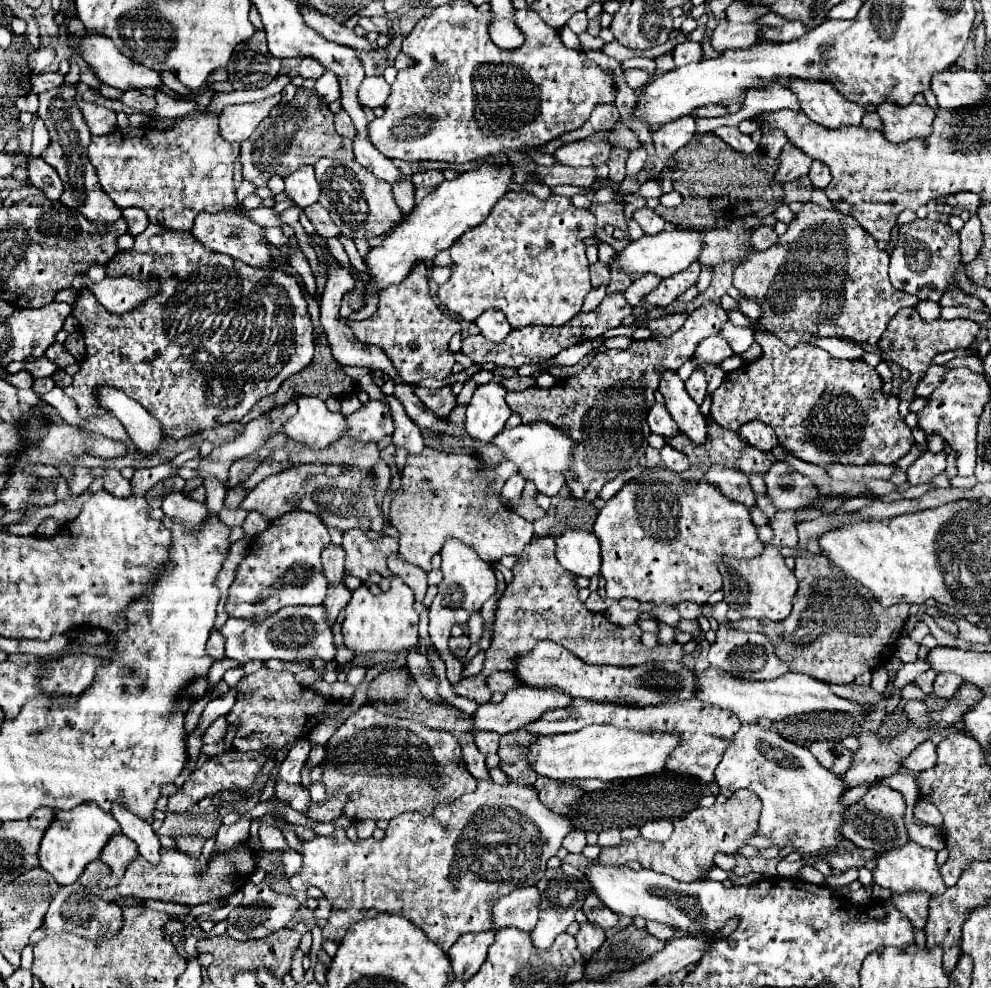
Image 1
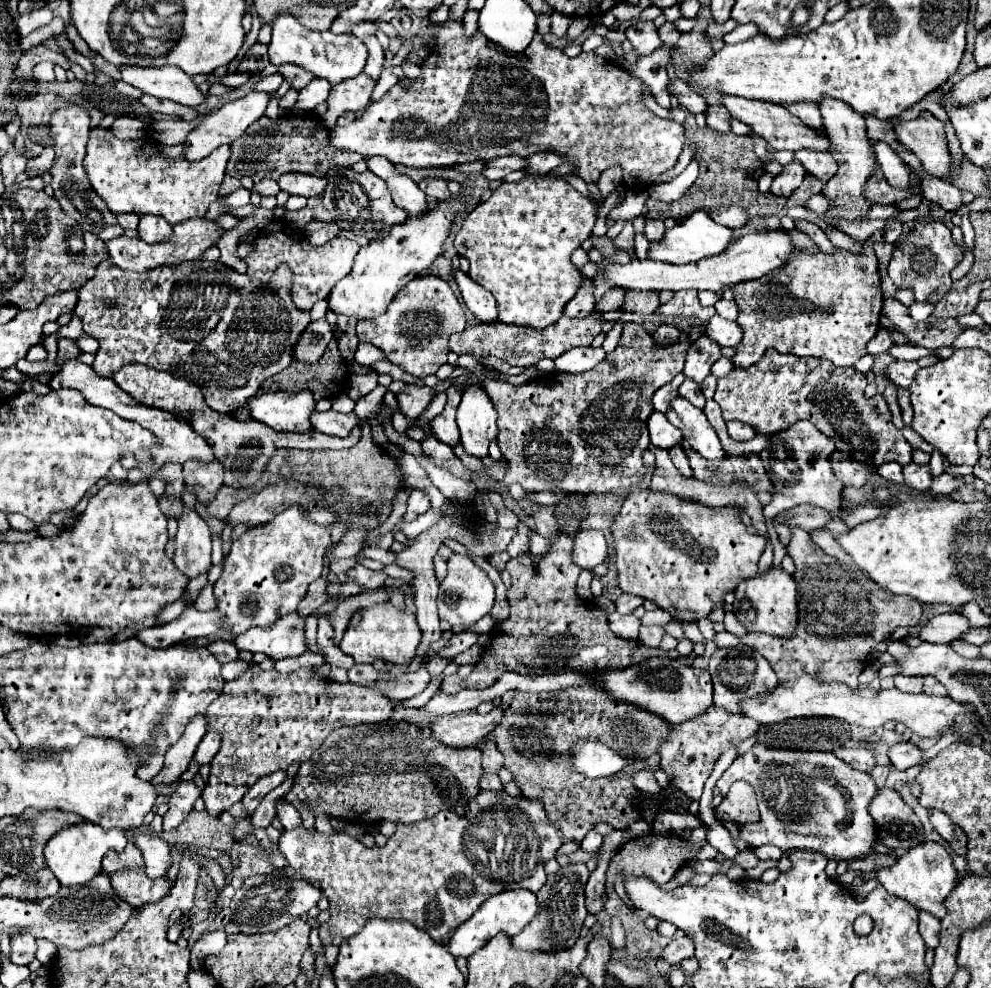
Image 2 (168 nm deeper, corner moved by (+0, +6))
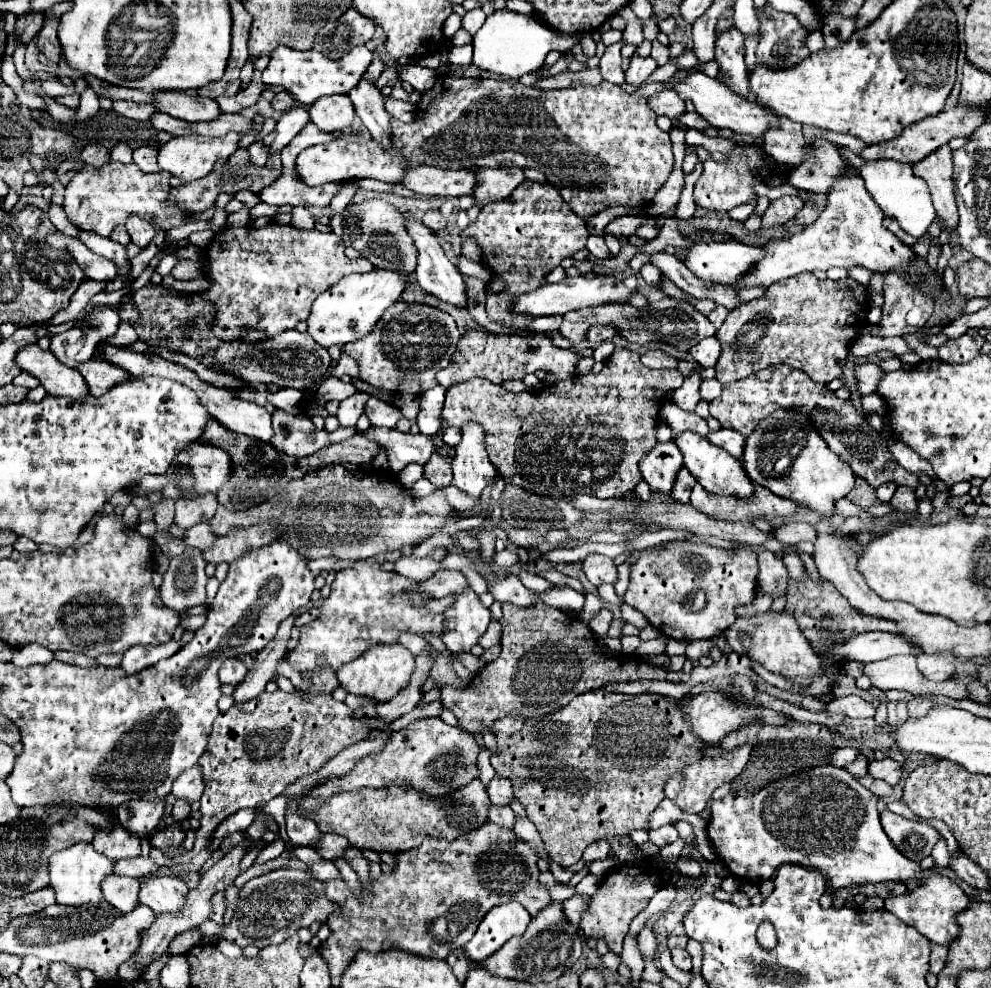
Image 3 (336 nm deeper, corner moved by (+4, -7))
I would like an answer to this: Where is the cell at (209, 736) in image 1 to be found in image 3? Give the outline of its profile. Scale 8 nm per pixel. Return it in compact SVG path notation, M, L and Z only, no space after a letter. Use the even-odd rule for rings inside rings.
M193 766L189 770L185 770L185 774L181 774L175 782L173 782L173 792L171 792L177 800L185 800L187 804L193 804L201 798L203 794L203 782L201 782L201 768Z

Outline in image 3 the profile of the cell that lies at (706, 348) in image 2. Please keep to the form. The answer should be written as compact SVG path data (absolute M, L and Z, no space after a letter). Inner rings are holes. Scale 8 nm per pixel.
M693 374L693 376L685 378L683 386L673 392L671 400L677 406L681 406L685 412L693 412L695 406L697 406L697 402L699 402L699 384L701 384L699 374Z

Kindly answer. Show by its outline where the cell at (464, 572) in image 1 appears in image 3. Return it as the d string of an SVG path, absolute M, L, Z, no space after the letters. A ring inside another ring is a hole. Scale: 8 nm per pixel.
M465 590L455 598L455 604L445 610L445 636L443 642L451 654L469 652L479 638L485 634L491 612L481 606L477 594L473 590Z

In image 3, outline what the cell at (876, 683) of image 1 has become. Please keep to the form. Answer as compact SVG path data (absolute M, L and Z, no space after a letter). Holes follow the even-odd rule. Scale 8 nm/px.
M891 656L879 662L861 664L865 676L869 676L871 686L879 690L903 690L911 694L941 694L947 698L963 700L965 686L955 680L945 682L925 682L917 670L915 656Z

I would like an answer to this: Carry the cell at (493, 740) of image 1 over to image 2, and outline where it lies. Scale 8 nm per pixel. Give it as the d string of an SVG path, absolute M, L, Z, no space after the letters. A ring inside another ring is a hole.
M485 737L485 747L481 749L481 753L483 753L481 761L483 761L483 767L487 771L497 773L503 767L503 755L501 755L501 751L497 749L497 745L491 737Z

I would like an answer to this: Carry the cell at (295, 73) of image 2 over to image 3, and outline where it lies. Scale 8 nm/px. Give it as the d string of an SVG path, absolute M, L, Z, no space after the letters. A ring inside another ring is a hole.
M279 92L279 94L275 94L275 98L271 100L271 106L273 106L275 110L285 112L285 110L289 110L289 108L293 106L293 96L291 96L289 92Z

